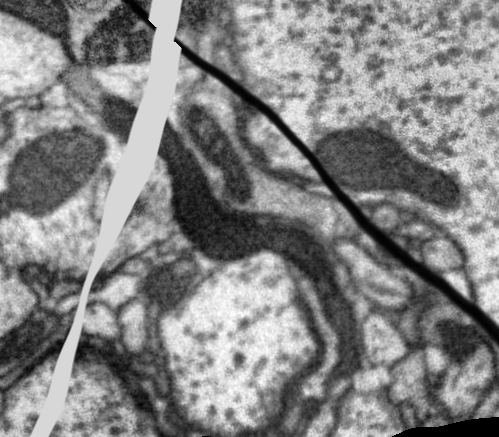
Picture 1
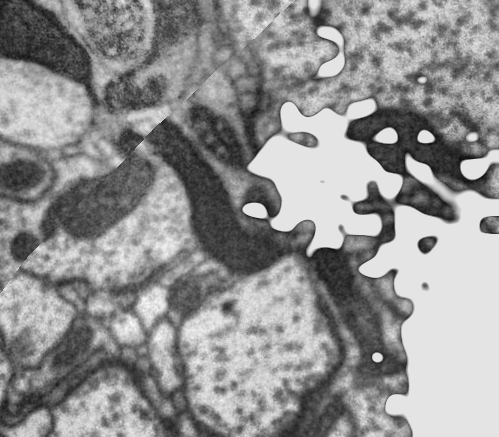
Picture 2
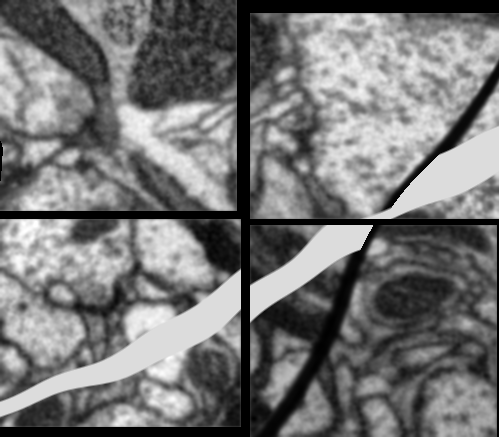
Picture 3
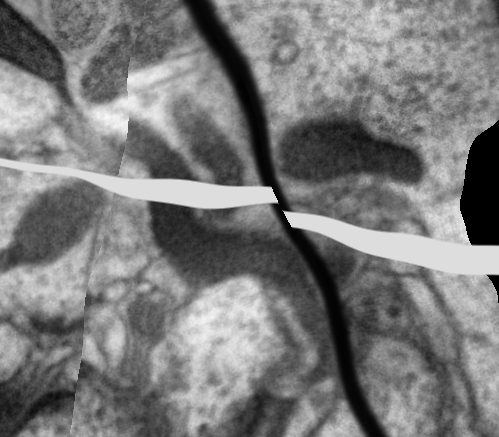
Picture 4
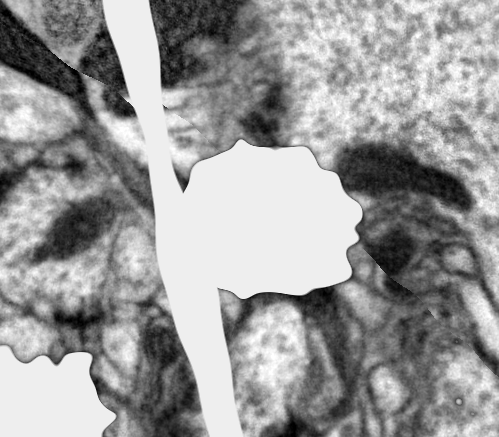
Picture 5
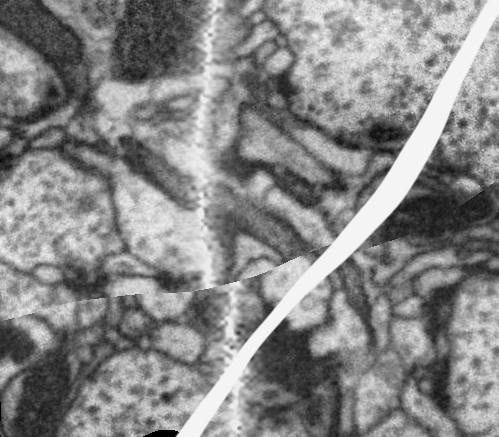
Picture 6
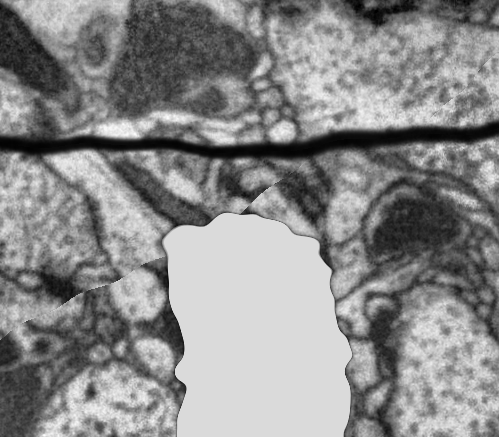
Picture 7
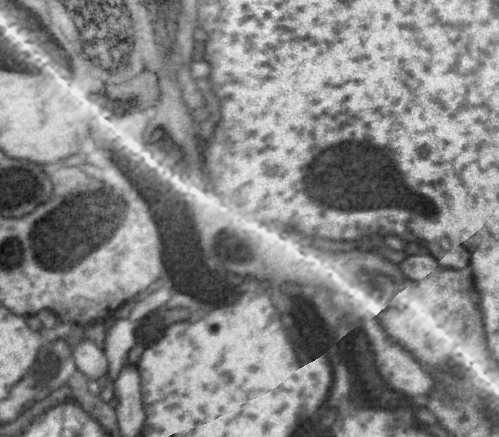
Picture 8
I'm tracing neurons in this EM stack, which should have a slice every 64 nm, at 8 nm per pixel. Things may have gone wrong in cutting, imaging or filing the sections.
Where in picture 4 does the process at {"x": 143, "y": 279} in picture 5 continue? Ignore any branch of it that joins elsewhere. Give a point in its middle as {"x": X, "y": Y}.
{"x": 122, "y": 229}

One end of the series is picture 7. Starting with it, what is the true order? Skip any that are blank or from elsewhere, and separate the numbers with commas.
7, 6, 3, 5, 4, 1, 2, 8

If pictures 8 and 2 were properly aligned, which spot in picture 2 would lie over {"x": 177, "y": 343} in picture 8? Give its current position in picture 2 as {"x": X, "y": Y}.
{"x": 210, "y": 305}

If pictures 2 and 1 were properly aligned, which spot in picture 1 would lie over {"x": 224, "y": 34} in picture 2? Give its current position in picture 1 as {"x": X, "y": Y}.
{"x": 219, "y": 22}

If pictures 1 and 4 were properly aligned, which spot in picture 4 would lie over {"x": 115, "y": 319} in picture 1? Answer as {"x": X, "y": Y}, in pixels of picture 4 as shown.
{"x": 98, "y": 346}

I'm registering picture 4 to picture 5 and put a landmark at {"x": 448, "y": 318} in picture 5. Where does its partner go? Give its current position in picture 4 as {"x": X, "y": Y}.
{"x": 397, "y": 317}

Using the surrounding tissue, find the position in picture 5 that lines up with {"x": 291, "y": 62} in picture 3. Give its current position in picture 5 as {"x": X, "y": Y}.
{"x": 262, "y": 25}

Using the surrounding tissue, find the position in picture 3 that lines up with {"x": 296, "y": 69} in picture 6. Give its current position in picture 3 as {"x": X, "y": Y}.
{"x": 329, "y": 133}

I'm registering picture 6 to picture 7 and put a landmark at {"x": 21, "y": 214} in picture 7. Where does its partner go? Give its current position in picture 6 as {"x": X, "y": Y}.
{"x": 39, "y": 210}

